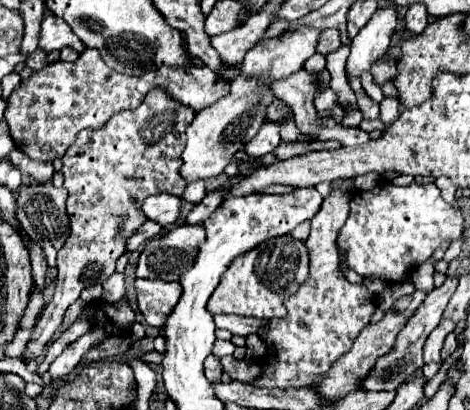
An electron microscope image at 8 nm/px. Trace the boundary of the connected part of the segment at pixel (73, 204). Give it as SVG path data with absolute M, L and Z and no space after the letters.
M154 87L140 103L140 107L130 111L120 111L112 115L108 123L100 129L86 129L78 133L74 145L68 147L66 155L62 157L62 175L64 175L64 189L68 191L68 215L70 215L70 237L66 245L58 251L58 281L52 301L42 311L32 337L22 353L22 361L38 359L44 353L46 343L52 339L54 331L60 329L64 311L80 297L82 289L94 283L104 283L114 273L116 259L126 253L126 239L134 235L134 231L146 221L142 219L142 201L156 193L172 193L182 195L186 187L178 187L178 167L182 163L180 155L186 147L186 127L192 123L194 111L190 107L176 101L170 93L160 87Z

